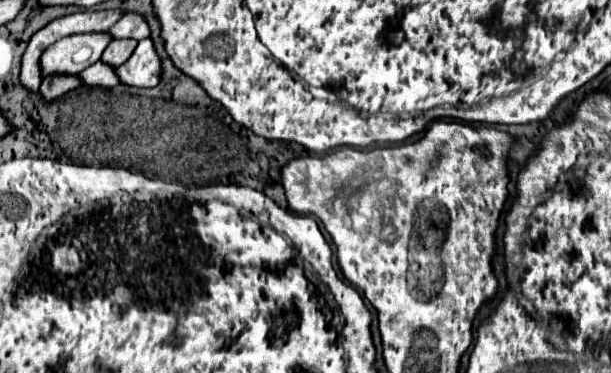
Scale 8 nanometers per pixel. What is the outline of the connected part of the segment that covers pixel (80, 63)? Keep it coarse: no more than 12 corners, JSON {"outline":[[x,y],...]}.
{"outline":[[110,32],[70,34],[42,54],[42,74],[98,62]]}

